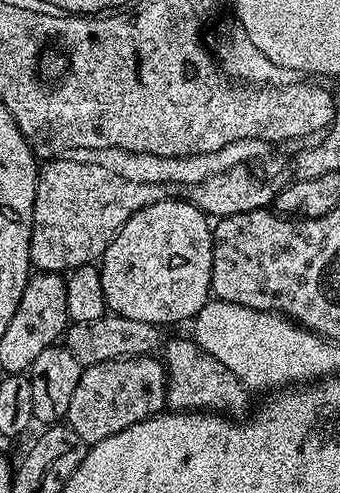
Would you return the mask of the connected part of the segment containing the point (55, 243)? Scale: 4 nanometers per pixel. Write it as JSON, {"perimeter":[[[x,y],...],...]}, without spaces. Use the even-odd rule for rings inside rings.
{"perimeter":[[[70,159],[47,160],[38,171],[34,222],[30,232],[30,263],[35,270],[44,273],[65,274],[81,265],[97,262],[126,220],[136,215],[136,211],[158,201],[155,189],[129,188],[125,180],[114,177],[105,164],[81,165],[78,161],[66,160]]]}

